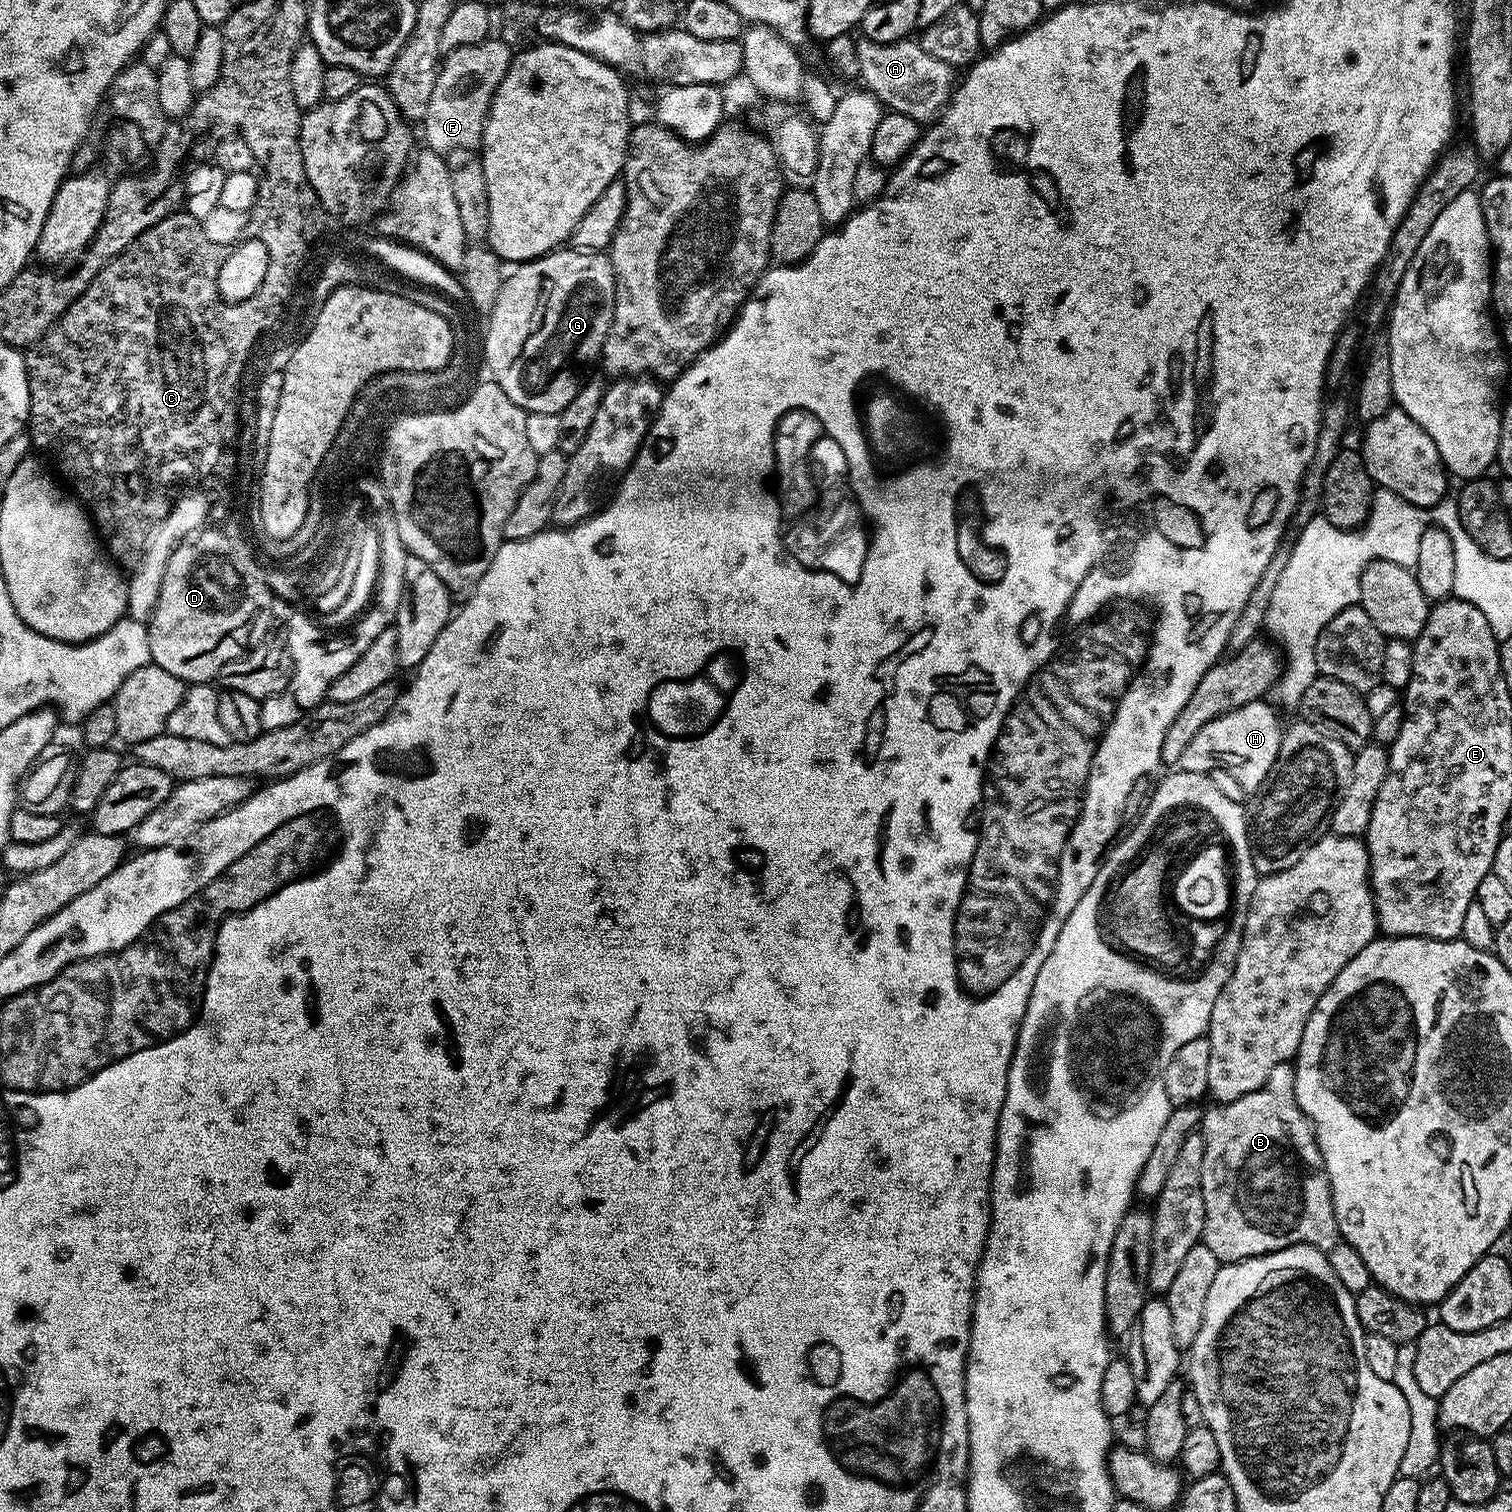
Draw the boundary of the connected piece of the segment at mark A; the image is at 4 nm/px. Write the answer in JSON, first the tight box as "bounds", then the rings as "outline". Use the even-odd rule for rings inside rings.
{"bounds":[855,38,958,126],"outline":[[[860,38],[855,41],[859,79],[887,111],[906,114],[924,126],[936,119],[952,96],[958,76],[953,65],[938,62],[938,58],[922,50],[919,39],[909,38],[879,44]]]}

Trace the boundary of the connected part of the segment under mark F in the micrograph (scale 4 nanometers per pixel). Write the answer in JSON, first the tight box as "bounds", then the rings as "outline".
{"bounds":[422,39,514,158],"outline":[[[496,39],[458,46],[458,50],[447,53],[441,59],[434,90],[430,93],[430,106],[426,106],[422,121],[423,143],[431,152],[452,158],[457,154],[475,153],[483,145],[484,127],[492,99],[502,78],[506,78],[506,70],[510,70],[514,55],[514,48],[506,41]]]}

